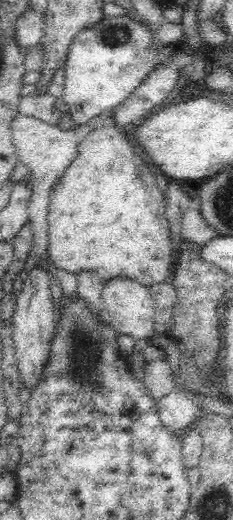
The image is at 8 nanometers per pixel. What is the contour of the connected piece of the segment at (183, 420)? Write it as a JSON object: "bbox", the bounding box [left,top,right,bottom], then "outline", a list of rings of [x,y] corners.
{"bbox":[157,389,199,431],"outline":[[[180,389],[160,397],[157,407],[162,423],[172,431],[186,429],[199,410],[192,397]]]}

